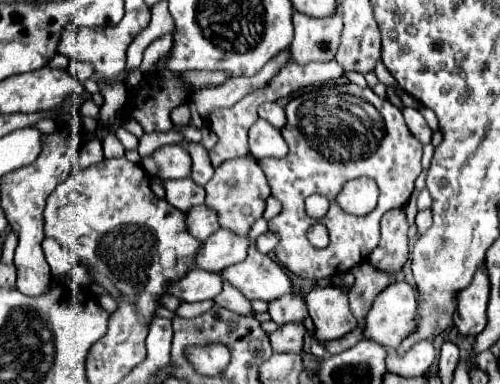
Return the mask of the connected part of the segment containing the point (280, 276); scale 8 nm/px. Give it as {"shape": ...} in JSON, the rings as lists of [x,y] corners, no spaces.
{"shape":[[[261,217],[252,225],[248,236],[250,237],[250,249],[248,249],[248,257],[234,265],[234,267],[228,267],[222,271],[222,277],[228,279],[234,287],[238,287],[250,301],[252,299],[260,299],[264,303],[272,303],[274,299],[280,299],[282,295],[290,295],[294,293],[294,285],[292,285],[292,279],[290,275],[286,273],[286,269],[282,265],[278,265],[276,261],[272,261],[268,255],[262,255],[256,251],[256,239],[268,231],[267,221]]]}

